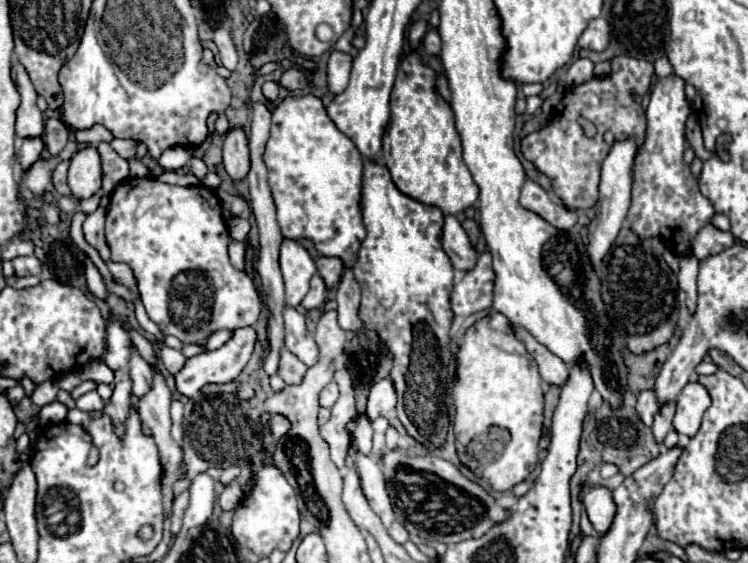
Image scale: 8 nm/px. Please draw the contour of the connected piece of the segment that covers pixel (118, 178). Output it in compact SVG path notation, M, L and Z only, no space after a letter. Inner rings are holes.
M105 141L97 145L97 151L103 161L103 193L111 195L111 191L115 191L115 187L129 177L129 165Z

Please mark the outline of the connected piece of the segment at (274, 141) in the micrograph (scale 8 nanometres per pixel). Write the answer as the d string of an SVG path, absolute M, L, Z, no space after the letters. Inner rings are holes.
M301 95L287 97L273 109L271 137L263 161L269 169L269 185L277 205L277 221L283 237L289 239L311 239L317 251L325 257L339 257L345 269L351 269L357 261L361 241L365 239L365 225L361 221L361 177L363 177L363 157L327 117L327 111L319 97Z

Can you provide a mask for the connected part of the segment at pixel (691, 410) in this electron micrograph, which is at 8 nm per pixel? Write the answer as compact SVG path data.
M697 381L687 383L681 395L677 397L677 413L673 419L675 431L687 437L693 437L701 427L701 419L709 407L709 401L711 397L701 383Z

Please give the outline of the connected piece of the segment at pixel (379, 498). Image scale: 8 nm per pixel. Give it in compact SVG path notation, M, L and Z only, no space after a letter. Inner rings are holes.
M357 453L355 455L355 467L359 469L361 475L361 487L363 493L371 505L371 509L379 515L379 519L383 521L383 525L389 529L395 515L393 515L393 507L391 507L391 499L387 495L385 489L385 477L381 473L381 467L377 461L373 461L367 455Z

